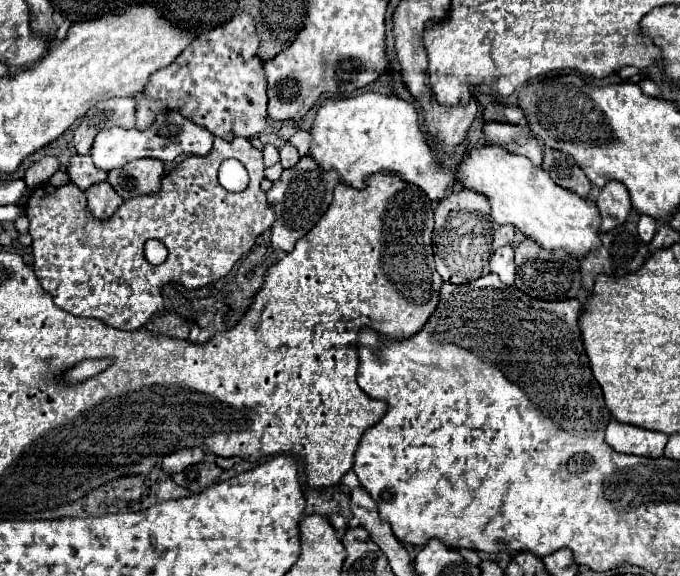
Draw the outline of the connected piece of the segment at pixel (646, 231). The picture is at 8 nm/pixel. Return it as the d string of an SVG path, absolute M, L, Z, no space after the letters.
M642 215L640 221L638 221L638 235L640 235L640 239L644 243L650 243L652 237L654 237L654 233L656 233L656 227L658 227L658 223L654 219Z

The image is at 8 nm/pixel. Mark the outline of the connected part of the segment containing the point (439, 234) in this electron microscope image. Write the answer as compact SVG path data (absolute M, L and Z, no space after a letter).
M462 189L454 191L448 197L438 201L438 207L434 209L434 259L436 259L436 271L440 277L448 283L470 283L474 279L480 279L488 273L488 261L494 249L500 245L508 245L514 241L514 227L512 225L498 225L488 219L490 215L490 203L488 197L482 194Z

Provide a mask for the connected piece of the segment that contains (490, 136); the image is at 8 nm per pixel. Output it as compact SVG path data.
M490 121L490 123L484 123L482 133L486 137L486 143L490 143L490 145L500 145L508 153L524 155L534 165L542 163L542 149L528 125L522 127L522 125Z

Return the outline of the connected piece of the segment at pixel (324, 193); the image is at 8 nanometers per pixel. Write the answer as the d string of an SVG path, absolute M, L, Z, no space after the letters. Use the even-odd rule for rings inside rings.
M302 157L296 167L286 169L278 181L272 183L272 189L266 193L268 203L272 205L274 213L278 215L274 225L272 225L272 247L282 249L282 251L292 251L294 243L304 237L316 221L326 213L334 187L340 183L338 175L334 171L322 171L310 157Z

